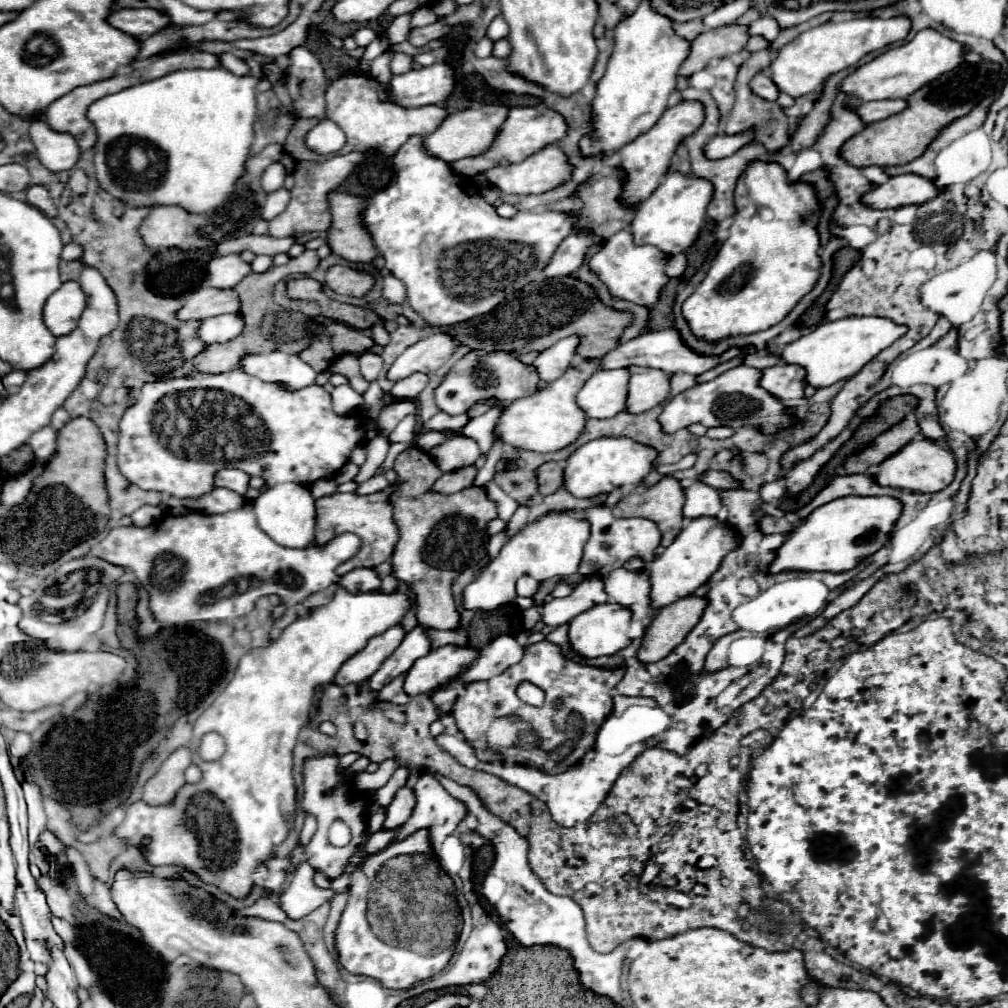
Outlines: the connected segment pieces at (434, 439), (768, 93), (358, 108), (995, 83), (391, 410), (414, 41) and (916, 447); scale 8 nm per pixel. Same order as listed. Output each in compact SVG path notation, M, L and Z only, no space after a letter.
M426 432L426 434L420 434L420 436L418 436L418 440L416 440L416 446L418 446L420 450L428 452L430 448L434 448L434 446L442 444L444 440L446 440L446 438L444 438L440 432Z
M760 72L760 74L756 74L756 76L752 78L750 88L754 90L754 94L758 94L758 96L762 96L762 98L766 98L766 100L776 100L776 98L780 96L780 88L778 88L778 86L774 84L774 80L772 80L768 74L764 74L764 72Z
M346 76L334 82L334 88L328 88L326 94L326 114L324 118L336 122L344 134L346 144L342 148L342 154L348 152L370 152L376 150L388 158L392 158L400 146L416 134L428 136L434 132L446 116L450 116L450 110L444 106L420 106L420 108L404 108L396 102L392 94L392 86L386 86L388 100L378 98L378 82L370 76Z
M978 62L978 64L960 64L948 74L942 74L938 80L926 84L914 92L910 100L910 108L900 112L898 116L890 116L886 120L868 124L858 136L848 140L842 146L842 156L854 166L896 166L908 164L920 158L932 140L954 120L966 116L974 106L978 106L984 98L994 96L1002 90L1006 80L1006 68L996 62Z
M392 400L388 406L384 406L378 416L380 436L388 436L394 430L394 426L408 414L416 414L414 400Z
M440 18L440 24L430 24L430 26L422 26L422 28L412 28L408 34L408 42L416 48L426 46L430 40L436 40L444 34L444 18Z
M916 436L910 444L906 444L906 448L902 448L902 452L896 452L894 456L886 458L880 464L880 472L876 474L876 478L882 486L932 494L944 490L954 480L954 474L956 474L954 454L946 448L940 448L936 442L932 442L926 436Z

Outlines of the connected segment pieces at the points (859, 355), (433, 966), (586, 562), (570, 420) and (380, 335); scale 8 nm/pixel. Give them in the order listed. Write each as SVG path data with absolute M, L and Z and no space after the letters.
M848 316L836 322L820 324L808 336L788 344L780 356L788 364L800 364L806 368L806 382L814 388L830 386L838 380L848 380L858 374L874 356L878 356L892 342L902 338L908 332L908 326L896 324L890 318L880 316Z
M420 828L418 832L406 836L404 840L392 842L390 846L378 850L376 854L366 856L366 858L362 860L362 864L358 864L356 870L352 872L352 884L348 886L348 902L346 902L346 906L344 906L344 912L342 912L338 930L336 930L338 954L340 954L340 958L342 958L344 968L346 968L350 974L364 974L364 976L376 978L378 982L383 982L387 986L395 987L401 983L392 982L418 982L420 978L424 978L424 976L418 976L418 978L416 978L416 976L414 976L414 970L427 968L427 976L425 979L430 979L448 966L455 952L454 945L446 948L446 950L442 950L442 952L438 952L438 954L422 956L422 954L416 954L416 952L406 950L406 948L396 948L396 946L384 944L380 938L376 938L376 936L372 934L370 924L368 924L368 920L366 920L366 900L368 900L370 882L372 882L372 878L376 876L376 872L380 870L380 866L382 866L388 858L392 858L392 856L398 856L398 854L416 854L416 848L428 848L428 854L430 854L430 852L432 852L432 842L430 842L430 836L428 836L428 834L430 834L428 828Z
M594 506L580 512L592 526L590 538L584 546L584 558L580 564L580 574L584 576L606 576L616 568L622 568L630 558L640 558L644 564L654 560L654 550L660 546L660 532L652 520L646 518L614 518L610 508Z
M586 358L578 366L570 368L564 376L548 384L544 390L508 404L508 408L502 412L496 424L502 440L518 450L534 450L534 452L558 452L574 444L586 430L588 422L586 412L580 406L576 406L576 394L580 392L584 382L598 370L600 370L600 358Z
M378 320L374 326L372 326L372 338L380 344L380 346L386 346L388 344L388 340L390 340L390 334L386 332L386 328L384 328L384 320Z

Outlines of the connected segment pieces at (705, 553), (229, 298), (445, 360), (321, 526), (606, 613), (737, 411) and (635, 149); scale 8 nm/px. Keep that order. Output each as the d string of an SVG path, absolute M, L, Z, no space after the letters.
M700 516L690 520L676 540L650 564L648 574L652 580L652 604L654 608L662 608L672 604L674 600L686 598L700 586L704 586L710 576L720 568L724 556L740 546L742 538L738 530L730 522L720 522L714 516Z
M200 288L194 292L188 292L182 296L182 310L178 312L178 318L182 320L206 320L210 316L220 316L220 314L230 314L230 312L238 312L240 308L240 300L234 288Z
M432 332L416 344L408 346L404 354L398 356L398 360L392 364L388 372L388 378L402 380L414 372L438 372L450 362L460 360L464 356L464 348L468 347L460 344L454 336L446 332Z
M390 484L388 488L368 494L368 496L360 496L356 492L350 492L350 494L336 492L332 496L324 496L324 498L316 500L316 512L318 512L316 544L318 546L326 546L330 540L334 540L336 536L340 536L344 532L352 532L352 534L360 536L360 540L362 540L358 554L352 556L350 560L346 560L344 564L340 564L336 568L336 574L346 574L354 568L374 568L392 556L398 536L400 536L398 524L394 520L394 504L390 504L390 496L394 492L396 492L396 486Z
M596 604L592 608L588 608L586 612L578 614L576 618L572 618L570 622L570 642L574 646L574 650L584 656L584 658L598 658L598 656L612 656L616 652L620 652L622 648L630 646L632 640L628 638L628 628L630 628L630 620L632 620L632 610L628 606L622 604Z
M740 364L710 382L696 384L696 386L688 388L686 392L674 396L666 404L666 408L658 420L664 428L664 432L676 432L680 428L688 428L690 424L696 424L696 422L700 422L708 428L710 426L730 426L730 428L752 426L754 430L758 430L766 436L774 436L788 428L802 428L804 422L800 418L796 418L796 414L790 408L786 408L778 396L764 390L760 386L760 380L762 380L760 370Z
M684 100L684 102L676 104L674 108L668 108L664 112L664 116L648 132L640 134L638 138L634 138L630 144L626 144L620 150L620 156L622 156L620 164L624 166L624 170L628 174L622 198L628 204L644 202L658 188L662 178L668 174L668 166L670 166L670 160L672 160L676 148L688 136L692 136L702 126L702 122L704 122L704 104L700 100Z

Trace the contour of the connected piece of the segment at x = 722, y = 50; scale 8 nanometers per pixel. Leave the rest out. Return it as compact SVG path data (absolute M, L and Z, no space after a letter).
M730 24L704 32L692 42L690 56L680 66L680 74L692 76L694 72L702 70L712 58L726 58L736 52L742 52L748 38L748 26L740 24Z

